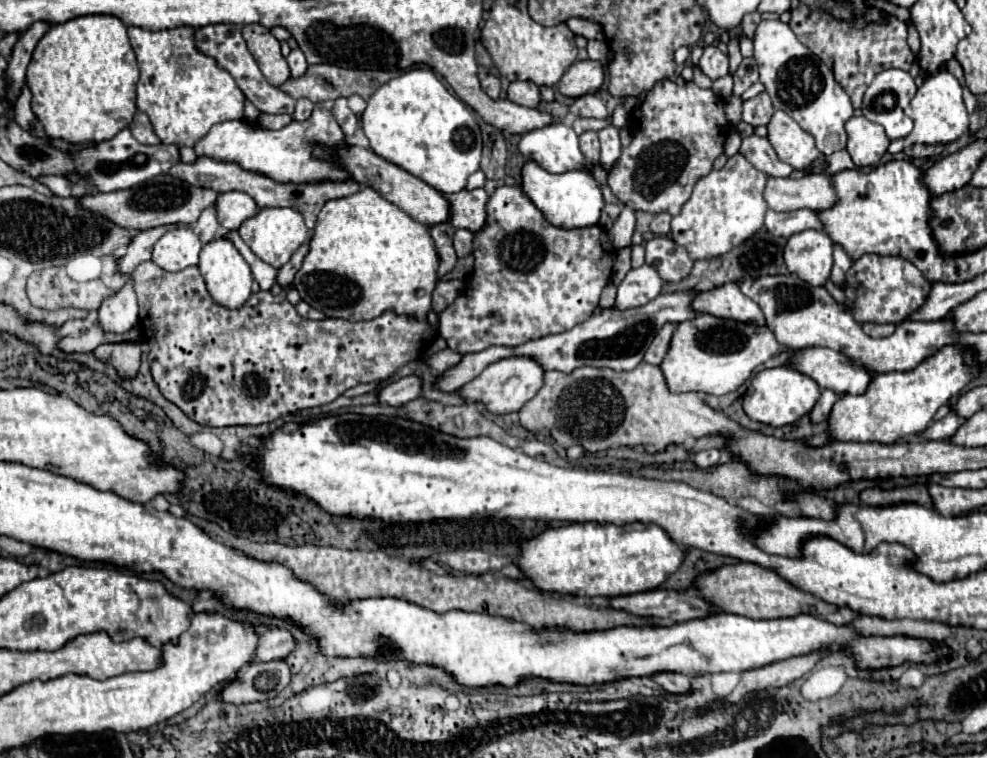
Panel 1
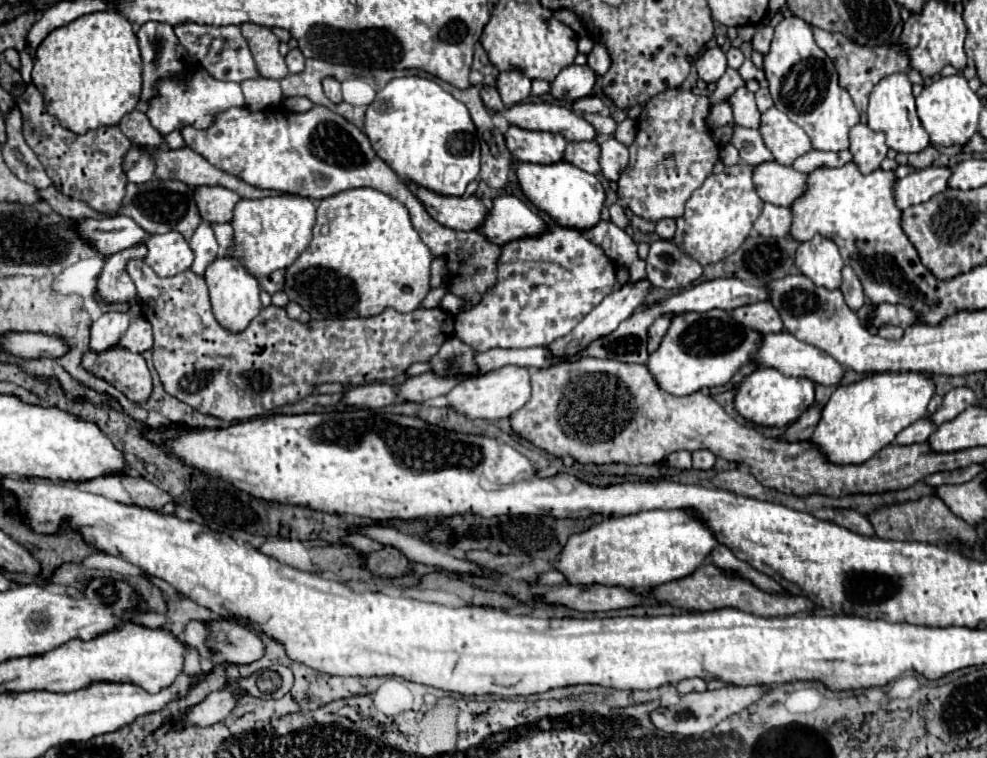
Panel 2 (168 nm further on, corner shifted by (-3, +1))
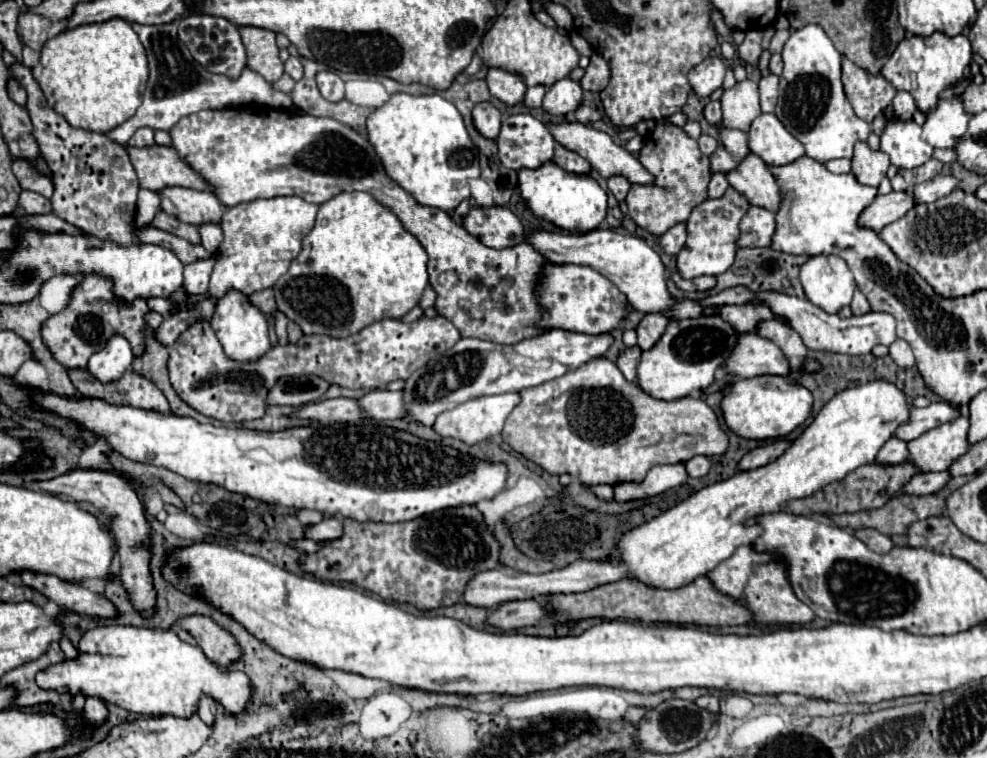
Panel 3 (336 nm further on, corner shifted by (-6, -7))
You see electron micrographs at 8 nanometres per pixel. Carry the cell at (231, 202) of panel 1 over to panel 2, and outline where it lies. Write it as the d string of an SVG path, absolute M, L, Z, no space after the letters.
M195 187L195 201L203 221L209 223L227 223L233 217L233 209L241 197L225 187Z

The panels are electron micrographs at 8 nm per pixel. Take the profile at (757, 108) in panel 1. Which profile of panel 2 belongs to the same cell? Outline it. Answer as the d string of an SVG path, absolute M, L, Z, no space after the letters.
M759 89L757 93L755 93L755 99L757 99L757 107L759 107L759 111L763 113L763 111L767 111L769 107L773 107L773 99L771 99L771 95L769 95L769 89Z

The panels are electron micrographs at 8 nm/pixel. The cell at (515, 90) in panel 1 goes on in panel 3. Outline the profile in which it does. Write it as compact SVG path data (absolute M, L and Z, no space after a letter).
M488 69L486 83L488 83L490 93L506 105L522 103L524 95L528 91L522 77L518 77L514 73L508 73L508 71L502 71L502 69Z

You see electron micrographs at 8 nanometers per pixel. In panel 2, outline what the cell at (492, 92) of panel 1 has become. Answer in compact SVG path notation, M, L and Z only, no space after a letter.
M487 85L481 87L481 99L483 99L483 105L491 113L499 113L499 111L505 109L505 105L503 105L503 101L501 101L501 97L499 97L499 93L497 93L495 87L487 87Z

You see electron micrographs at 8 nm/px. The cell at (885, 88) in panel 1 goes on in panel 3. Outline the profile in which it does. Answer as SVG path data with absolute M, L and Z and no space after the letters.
M890 119L880 135L880 151L888 153L898 169L914 169L932 159L934 149L922 139L922 127L912 119Z

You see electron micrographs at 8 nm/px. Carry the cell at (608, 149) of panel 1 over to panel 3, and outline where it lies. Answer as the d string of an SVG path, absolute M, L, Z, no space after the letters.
M612 175L606 181L608 181L608 189L614 193L614 197L618 201L622 201L626 197L628 189L630 189L630 181L626 177L622 177L622 175Z

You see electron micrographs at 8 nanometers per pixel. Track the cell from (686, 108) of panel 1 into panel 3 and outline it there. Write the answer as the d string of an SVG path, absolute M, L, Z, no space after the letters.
M668 119L656 121L656 129L646 137L638 161L650 175L654 175L654 181L648 185L630 187L626 195L628 215L652 235L664 235L670 227L684 223L690 211L706 201L708 183L712 177L710 157L700 151L698 141L692 139L682 127L672 125Z

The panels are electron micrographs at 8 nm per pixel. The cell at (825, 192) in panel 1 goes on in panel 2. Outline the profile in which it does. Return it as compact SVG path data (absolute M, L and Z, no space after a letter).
M765 161L765 165L753 167L753 183L763 201L791 207L791 203L805 193L807 175L777 161Z

